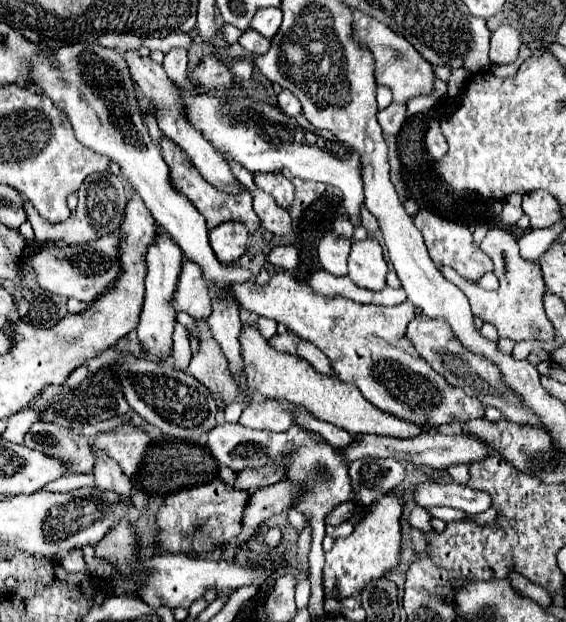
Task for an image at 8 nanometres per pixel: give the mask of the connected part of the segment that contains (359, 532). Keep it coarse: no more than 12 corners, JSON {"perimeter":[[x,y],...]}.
{"perimeter":[[403,494],[325,554],[325,598],[359,596],[401,562]]}

